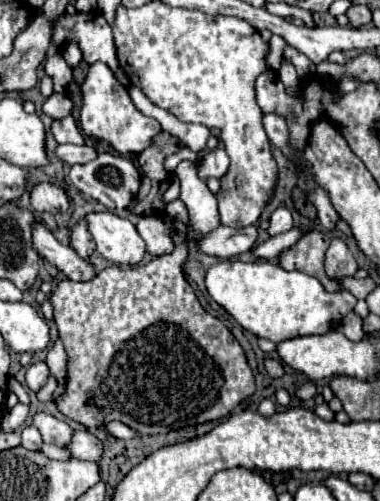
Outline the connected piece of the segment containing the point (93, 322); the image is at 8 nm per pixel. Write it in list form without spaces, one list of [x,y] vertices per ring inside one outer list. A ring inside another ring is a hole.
[[[182,241],[172,253],[154,257],[146,265],[110,265],[90,281],[62,279],[56,285],[50,303],[68,355],[66,391],[56,401],[64,417],[86,429],[104,429],[110,421],[122,421],[138,435],[154,435],[186,425],[218,421],[254,393],[254,375],[246,363],[244,349],[226,325],[206,313],[196,299],[182,269],[186,261],[188,243]]]

